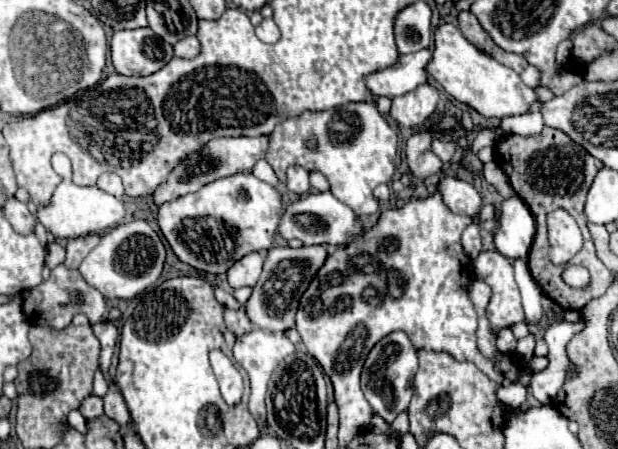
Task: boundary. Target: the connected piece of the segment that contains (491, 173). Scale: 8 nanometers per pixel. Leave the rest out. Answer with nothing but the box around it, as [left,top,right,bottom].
[483,163,515,197]

